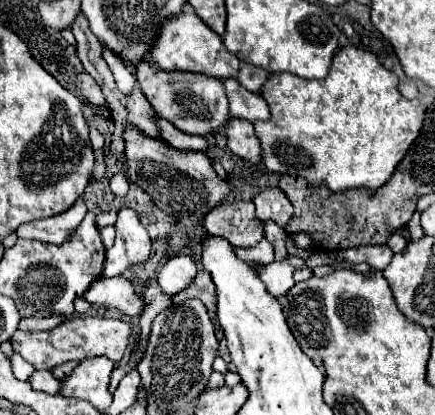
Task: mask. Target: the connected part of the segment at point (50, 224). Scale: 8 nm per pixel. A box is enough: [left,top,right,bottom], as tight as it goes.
[17,199,86,245]

